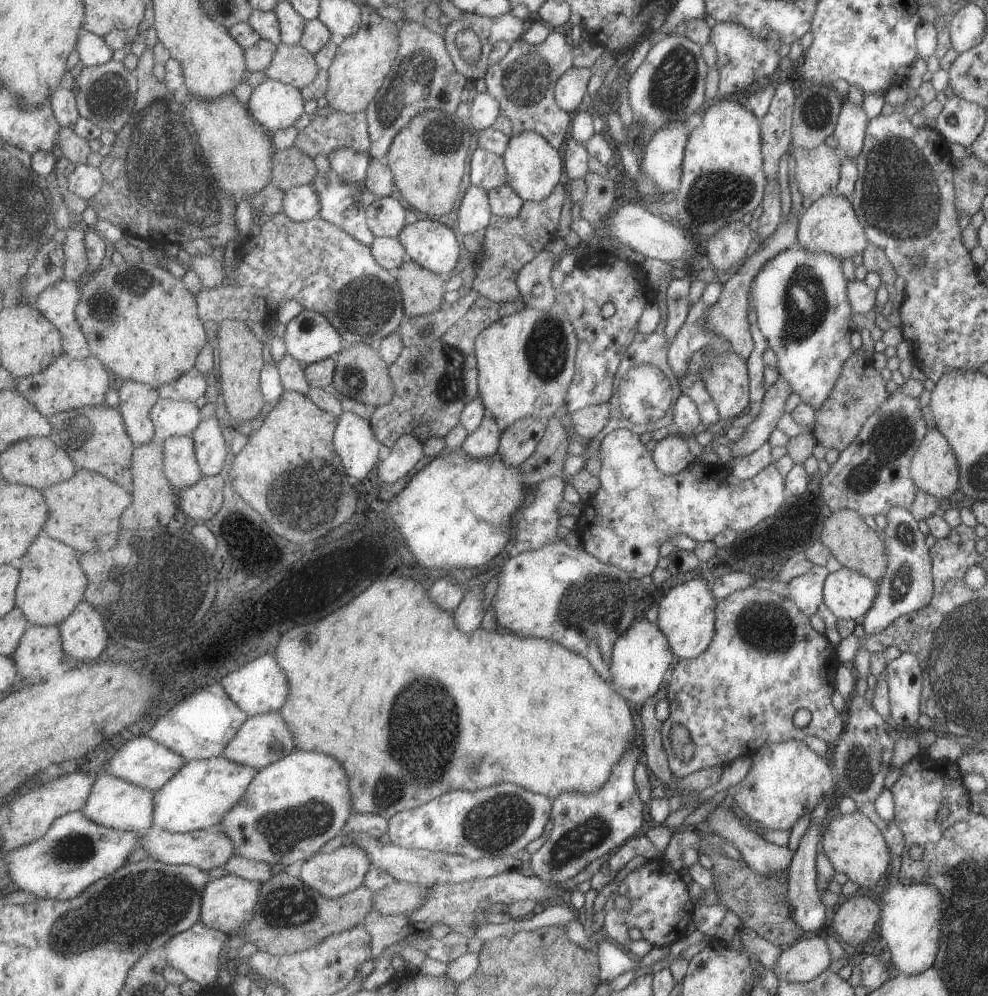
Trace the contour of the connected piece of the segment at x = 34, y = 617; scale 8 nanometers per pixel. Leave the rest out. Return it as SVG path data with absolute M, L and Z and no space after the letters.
M42 534L34 542L34 548L30 548L24 562L19 564L22 581L17 596L17 606L24 610L32 625L61 625L86 600L90 580L82 565L81 556L76 548L54 540L48 534Z

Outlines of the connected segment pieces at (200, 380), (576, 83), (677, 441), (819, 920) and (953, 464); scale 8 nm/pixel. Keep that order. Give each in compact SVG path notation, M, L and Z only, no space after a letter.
M196 367L182 376L181 380L176 380L174 383L160 388L159 391L161 392L161 399L196 402L198 398L202 398L208 392L208 378Z
M572 68L557 87L557 100L560 106L568 112L580 112L591 75L591 68Z
M669 436L656 445L652 452L656 468L665 476L679 474L689 468L696 458L690 453L685 436Z
M814 824L814 826L810 826L806 830L804 836L800 838L800 844L796 848L796 853L787 872L788 891L786 892L786 898L788 898L788 904L790 904L792 920L802 930L802 934L805 932L814 932L822 928L826 920L826 906L822 903L816 885L816 857L818 843L821 841L821 834L824 830L823 825Z
M937 428L920 442L910 464L910 478L917 489L942 499L959 489L959 468L948 440Z

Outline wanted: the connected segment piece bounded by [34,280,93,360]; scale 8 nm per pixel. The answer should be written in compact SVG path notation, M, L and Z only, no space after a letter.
M62 280L42 292L34 305L61 330L66 353L74 359L86 360L93 356L93 349L77 314L82 285L76 280Z

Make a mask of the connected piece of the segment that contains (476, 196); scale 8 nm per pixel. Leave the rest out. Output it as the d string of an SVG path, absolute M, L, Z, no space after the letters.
M471 184L459 210L461 234L468 236L475 232L485 232L492 224L492 218L494 212L489 193Z

